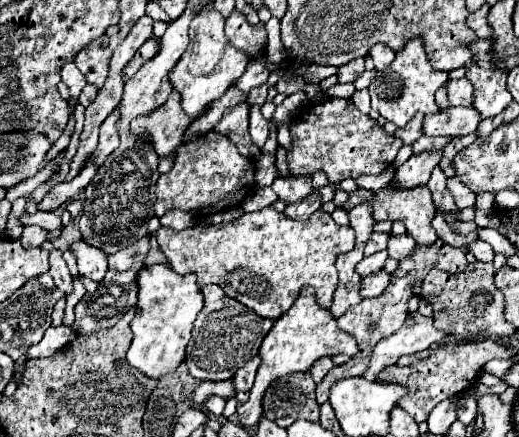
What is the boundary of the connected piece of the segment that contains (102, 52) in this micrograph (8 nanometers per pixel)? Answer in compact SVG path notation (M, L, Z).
M129 31L125 33L117 33L113 37L101 35L99 39L91 41L89 47L85 47L77 57L75 57L75 65L77 69L85 75L85 79L89 83L93 83L95 87L103 87L107 73L109 73L109 61L111 55L115 51L115 47L125 39Z

